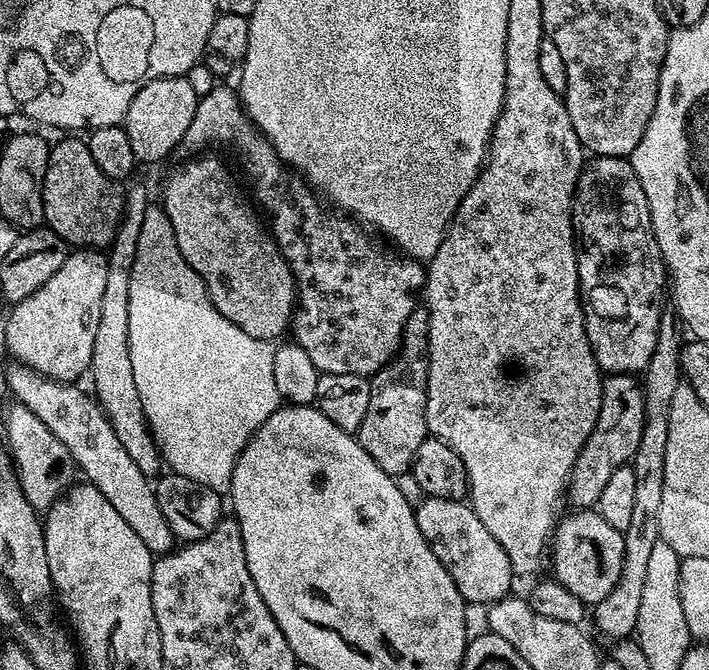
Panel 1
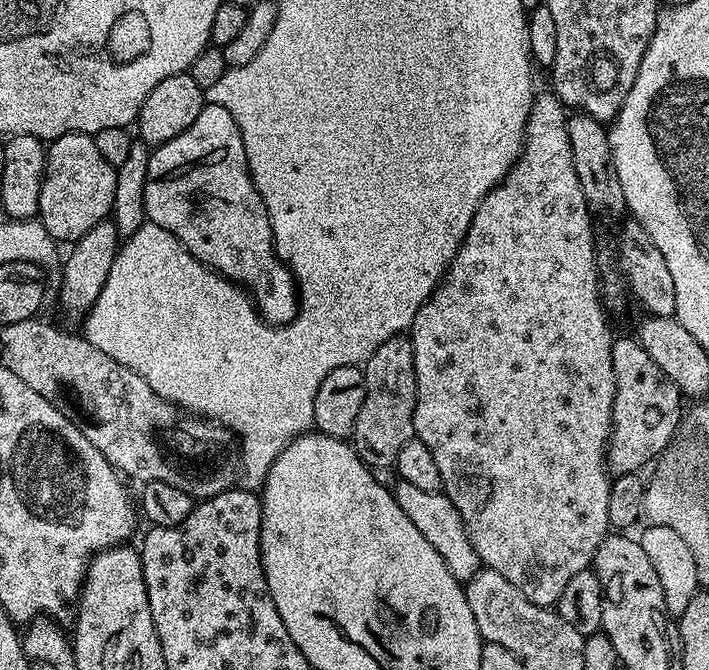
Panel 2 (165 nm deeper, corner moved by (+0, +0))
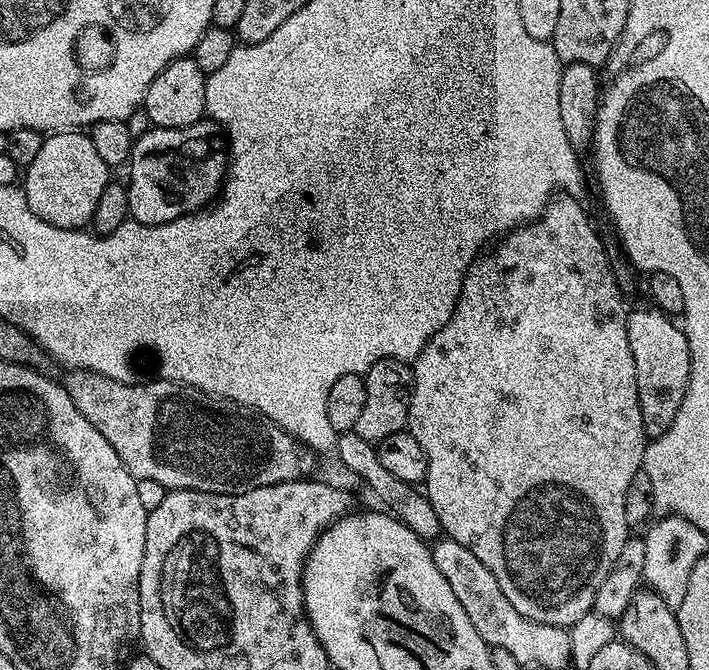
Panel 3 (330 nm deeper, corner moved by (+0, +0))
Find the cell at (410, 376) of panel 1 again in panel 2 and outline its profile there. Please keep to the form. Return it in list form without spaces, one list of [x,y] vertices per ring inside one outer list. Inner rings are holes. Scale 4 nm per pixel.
[[[408,334],[391,336],[374,350],[370,359],[362,365],[364,381],[366,382],[366,398],[362,402],[362,410],[358,410],[358,422],[354,433],[354,447],[364,463],[373,470],[380,468],[391,469],[395,465],[398,453],[406,442],[414,439],[414,410],[416,409],[416,371],[414,370],[414,350],[412,349],[412,337]]]

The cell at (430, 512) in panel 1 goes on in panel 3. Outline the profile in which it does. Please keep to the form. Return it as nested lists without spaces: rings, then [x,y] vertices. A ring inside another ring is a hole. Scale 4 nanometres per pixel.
[[[355,430],[351,432],[341,432],[336,437],[335,459],[340,459],[340,464],[348,472],[353,472],[356,476],[361,476],[368,483],[368,488],[381,500],[385,509],[391,510],[396,519],[401,520],[418,538],[425,542],[435,542],[441,539],[442,529],[438,522],[438,514],[434,514],[434,506],[430,506],[427,495],[417,485],[407,484],[382,466],[378,459],[374,445],[358,438]],[[393,508],[393,509],[392,509]]]

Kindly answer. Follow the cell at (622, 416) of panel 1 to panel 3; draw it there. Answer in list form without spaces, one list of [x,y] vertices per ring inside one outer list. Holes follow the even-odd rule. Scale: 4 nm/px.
[[[647,306],[648,308],[632,308],[628,314],[628,321],[626,322],[626,336],[630,338],[630,354],[634,358],[634,378],[638,378],[638,406],[642,406],[642,422],[644,423],[645,437],[655,438],[666,434],[666,430],[670,430],[670,426],[674,422],[674,418],[678,414],[678,406],[682,406],[682,398],[686,398],[686,390],[688,384],[692,381],[692,345],[690,343],[690,336],[687,331],[684,332],[676,325],[677,321],[668,313],[660,311],[655,306]]]

